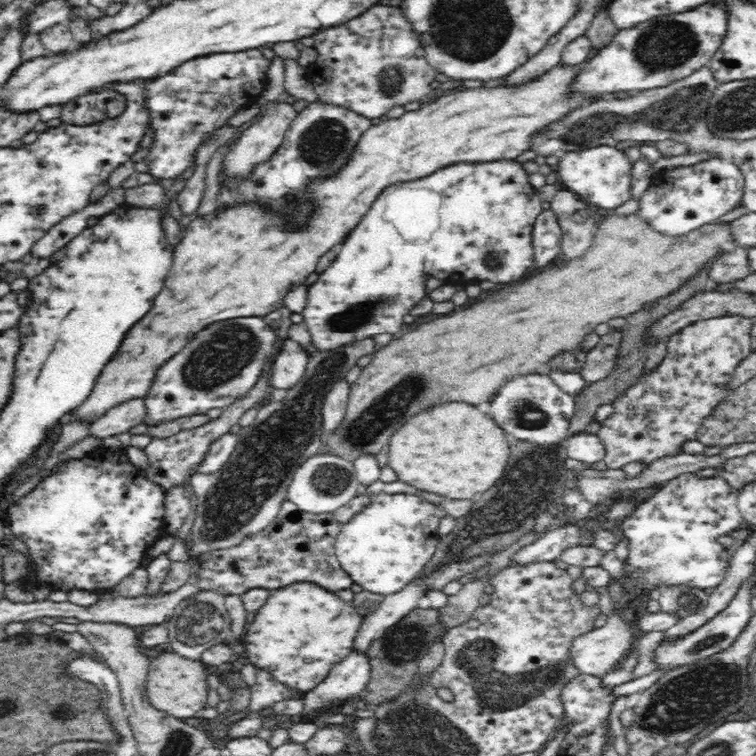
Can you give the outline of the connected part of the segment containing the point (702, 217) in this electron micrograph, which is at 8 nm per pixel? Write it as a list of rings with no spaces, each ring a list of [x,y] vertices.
[[[716,158],[698,166],[678,166],[657,175],[640,199],[639,212],[656,229],[668,235],[685,232],[718,221],[724,214],[743,204],[746,177],[730,159]]]

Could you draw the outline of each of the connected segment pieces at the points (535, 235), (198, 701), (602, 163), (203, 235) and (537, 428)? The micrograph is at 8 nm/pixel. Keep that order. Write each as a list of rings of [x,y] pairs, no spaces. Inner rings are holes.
[[[544,209],[535,218],[531,230],[531,242],[537,267],[546,268],[552,260],[559,259],[563,244],[562,230],[559,216],[552,209]]]
[[[162,653],[156,658],[152,658],[151,666],[147,674],[146,692],[150,703],[154,708],[167,712],[170,716],[180,720],[190,719],[198,712],[202,712],[207,707],[208,694],[212,690],[212,682],[208,679],[211,669],[201,661],[191,660],[180,656],[177,653]]]
[[[602,145],[580,152],[564,153],[557,167],[560,173],[559,186],[572,191],[591,207],[613,212],[634,198],[634,164],[624,151],[615,146]]]
[[[584,59],[584,62],[580,61],[577,63],[564,63],[561,61],[558,66],[554,66],[554,68],[550,68],[548,72],[544,72],[544,74],[540,74],[538,78],[532,78],[532,80],[526,80],[526,82],[520,82],[520,84],[500,84],[500,86],[478,86],[478,88],[466,88],[466,90],[456,90],[456,92],[452,92],[452,94],[446,94],[446,96],[442,96],[442,98],[438,98],[436,102],[432,102],[432,104],[426,104],[426,106],[422,106],[422,108],[418,108],[418,110],[406,110],[406,112],[400,116],[399,118],[391,118],[386,121],[382,121],[379,125],[372,125],[367,132],[364,132],[362,135],[362,140],[358,143],[358,148],[356,148],[356,154],[354,154],[353,160],[350,160],[350,168],[344,168],[346,172],[342,174],[342,176],[338,176],[336,180],[332,178],[332,180],[328,180],[328,182],[318,182],[316,184],[316,188],[314,188],[314,192],[316,192],[316,198],[320,200],[320,206],[322,206],[322,210],[320,210],[320,214],[318,214],[318,218],[316,218],[316,222],[306,230],[306,232],[302,232],[300,236],[298,234],[284,234],[284,232],[280,232],[278,228],[276,228],[276,224],[270,220],[270,218],[262,218],[258,212],[254,212],[252,208],[240,208],[240,210],[232,210],[223,212],[222,215],[216,215],[215,213],[210,213],[204,218],[196,218],[192,220],[187,228],[186,228],[186,236],[174,246],[174,256],[172,256],[172,268],[170,268],[170,272],[168,272],[168,278],[166,278],[166,282],[164,282],[164,286],[168,286],[168,288],[162,288],[160,290],[160,294],[154,298],[154,302],[152,302],[152,308],[150,308],[150,312],[140,320],[140,322],[136,322],[126,334],[124,334],[124,340],[120,342],[120,346],[118,346],[118,350],[116,350],[116,354],[108,360],[108,364],[104,364],[104,370],[98,374],[98,378],[96,378],[96,382],[94,382],[94,386],[92,386],[92,392],[90,392],[90,396],[80,404],[80,406],[75,406],[72,408],[70,412],[67,412],[64,420],[60,421],[62,426],[68,426],[68,424],[84,424],[86,428],[90,428],[94,426],[94,422],[98,422],[100,418],[104,418],[112,408],[116,406],[120,406],[120,404],[124,404],[124,402],[130,402],[130,400],[142,400],[148,396],[148,392],[152,391],[152,386],[154,386],[154,380],[156,380],[156,372],[170,360],[170,358],[174,358],[176,354],[180,354],[182,350],[184,350],[184,346],[188,346],[190,344],[190,340],[198,334],[198,332],[202,332],[208,324],[212,324],[212,322],[218,322],[218,320],[230,320],[230,318],[238,318],[238,316],[262,316],[264,314],[270,314],[270,312],[274,312],[274,310],[278,310],[278,308],[282,308],[282,298],[292,290],[292,288],[296,288],[298,284],[302,284],[304,282],[304,278],[308,276],[308,274],[312,274],[314,272],[314,264],[318,262],[318,258],[320,258],[320,254],[324,254],[328,248],[332,248],[334,244],[338,244],[340,242],[340,236],[346,232],[346,230],[350,230],[350,228],[354,228],[360,222],[360,219],[364,216],[364,212],[368,212],[368,208],[370,208],[370,204],[376,200],[376,196],[384,190],[384,188],[388,188],[388,186],[396,184],[398,181],[413,181],[423,176],[428,176],[433,172],[439,171],[441,168],[450,166],[450,164],[458,164],[458,162],[482,162],[482,161],[493,161],[498,159],[512,159],[516,160],[516,158],[520,158],[520,156],[524,156],[526,152],[530,152],[530,150],[534,150],[534,142],[536,142],[536,138],[542,138],[542,136],[546,136],[550,130],[552,130],[552,126],[558,126],[558,124],[562,124],[562,122],[566,122],[566,118],[570,118],[570,114],[574,114],[574,112],[578,112],[582,110],[582,108],[591,107],[592,105],[602,102],[602,100],[630,100],[634,98],[635,94],[638,92],[635,91],[612,91],[611,93],[604,93],[604,96],[600,96],[600,94],[584,94],[584,91],[578,90],[576,88],[576,82],[578,82],[578,76],[582,75],[582,72],[588,68],[588,64],[591,62],[591,59],[588,60]]]
[[[526,373],[508,378],[494,392],[490,398],[490,412],[513,441],[522,439],[548,446],[566,440],[568,419],[574,412],[574,403],[573,395],[561,390],[548,374]]]

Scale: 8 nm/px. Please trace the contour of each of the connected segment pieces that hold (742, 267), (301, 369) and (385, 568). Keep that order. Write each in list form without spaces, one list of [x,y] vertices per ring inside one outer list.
[[[739,244],[732,252],[724,253],[709,266],[707,276],[713,283],[736,282],[747,278],[750,268],[750,247]]]
[[[290,339],[284,342],[280,356],[276,356],[275,367],[272,368],[270,385],[286,392],[295,388],[307,375],[311,354],[306,348]]]
[[[378,494],[370,497],[372,504],[360,514],[356,514],[353,520],[343,524],[333,547],[339,565],[348,573],[352,583],[366,592],[388,597],[402,592],[430,560],[440,536],[437,533],[440,517],[446,514],[432,503],[422,502],[416,495]]]

